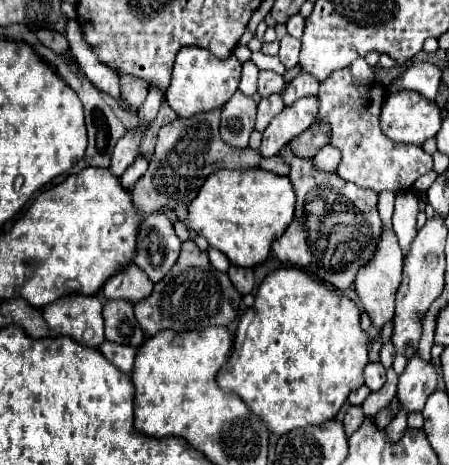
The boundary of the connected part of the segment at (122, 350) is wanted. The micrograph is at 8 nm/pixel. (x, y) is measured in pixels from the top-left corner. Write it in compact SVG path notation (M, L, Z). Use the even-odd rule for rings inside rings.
M104 341L104 343L100 345L100 351L102 351L102 355L104 355L112 365L116 365L118 369L122 369L124 373L132 373L134 357L136 357L136 351L138 351L138 349L124 347L124 345L112 345L110 341Z

